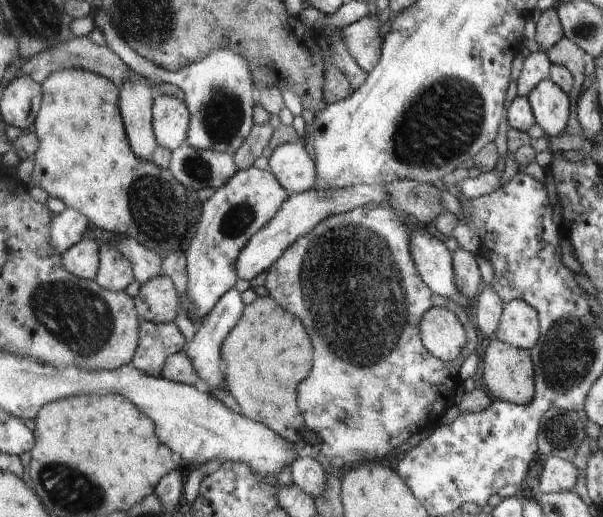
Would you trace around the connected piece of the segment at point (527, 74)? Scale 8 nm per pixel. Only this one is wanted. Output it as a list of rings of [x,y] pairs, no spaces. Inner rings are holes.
[[[537,51],[526,57],[521,74],[517,80],[517,96],[527,97],[538,86],[551,75],[552,62],[546,51]]]

